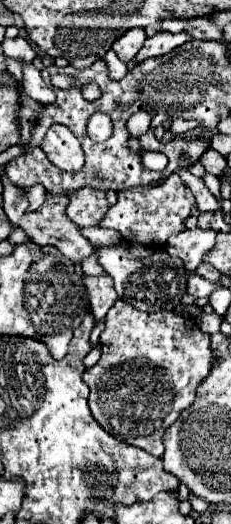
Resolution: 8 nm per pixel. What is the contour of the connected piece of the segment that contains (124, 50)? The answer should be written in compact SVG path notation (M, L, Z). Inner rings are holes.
M135 27L135 29L129 29L125 35L121 35L115 43L113 43L113 51L127 63L127 61L131 61L135 55L137 55L137 51L141 49L141 43L147 39L147 35L145 35L145 31L141 29L141 27Z

